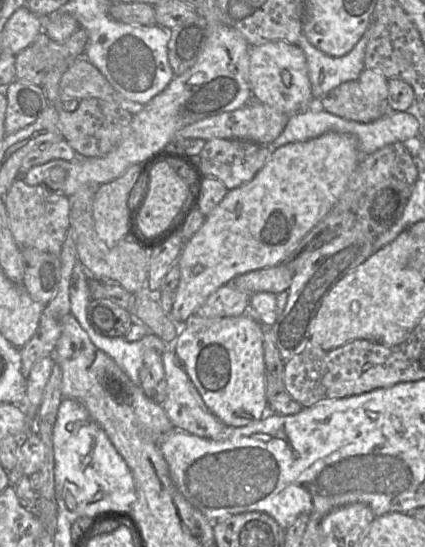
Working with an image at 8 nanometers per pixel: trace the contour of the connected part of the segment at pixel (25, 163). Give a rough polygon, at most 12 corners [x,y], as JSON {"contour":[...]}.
{"contour":[[64,140],[44,142],[22,160],[18,177],[50,160],[72,161]]}

